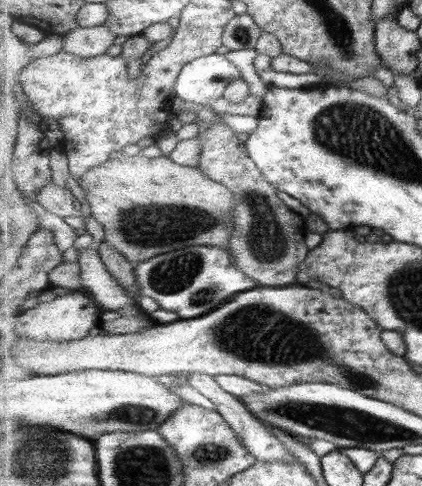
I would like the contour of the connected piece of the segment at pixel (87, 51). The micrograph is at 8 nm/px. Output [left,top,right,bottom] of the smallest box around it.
[64,25,117,58]

